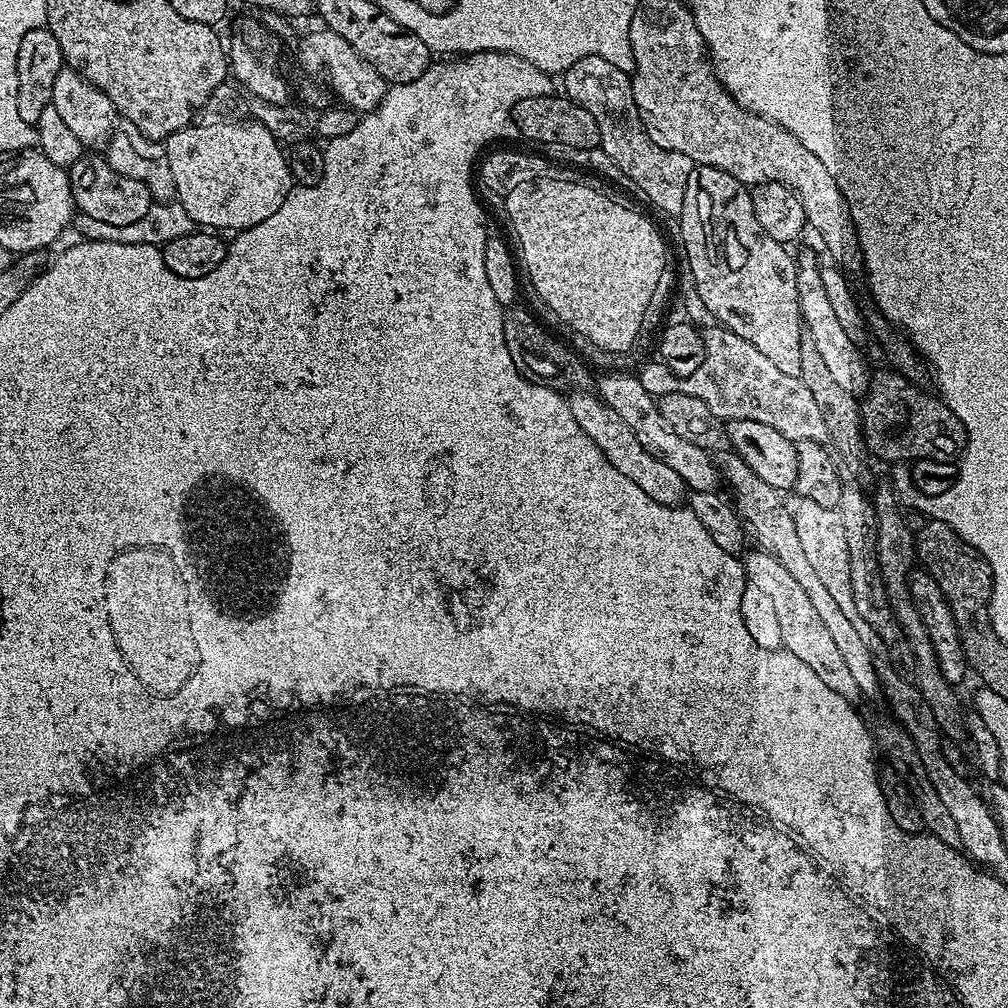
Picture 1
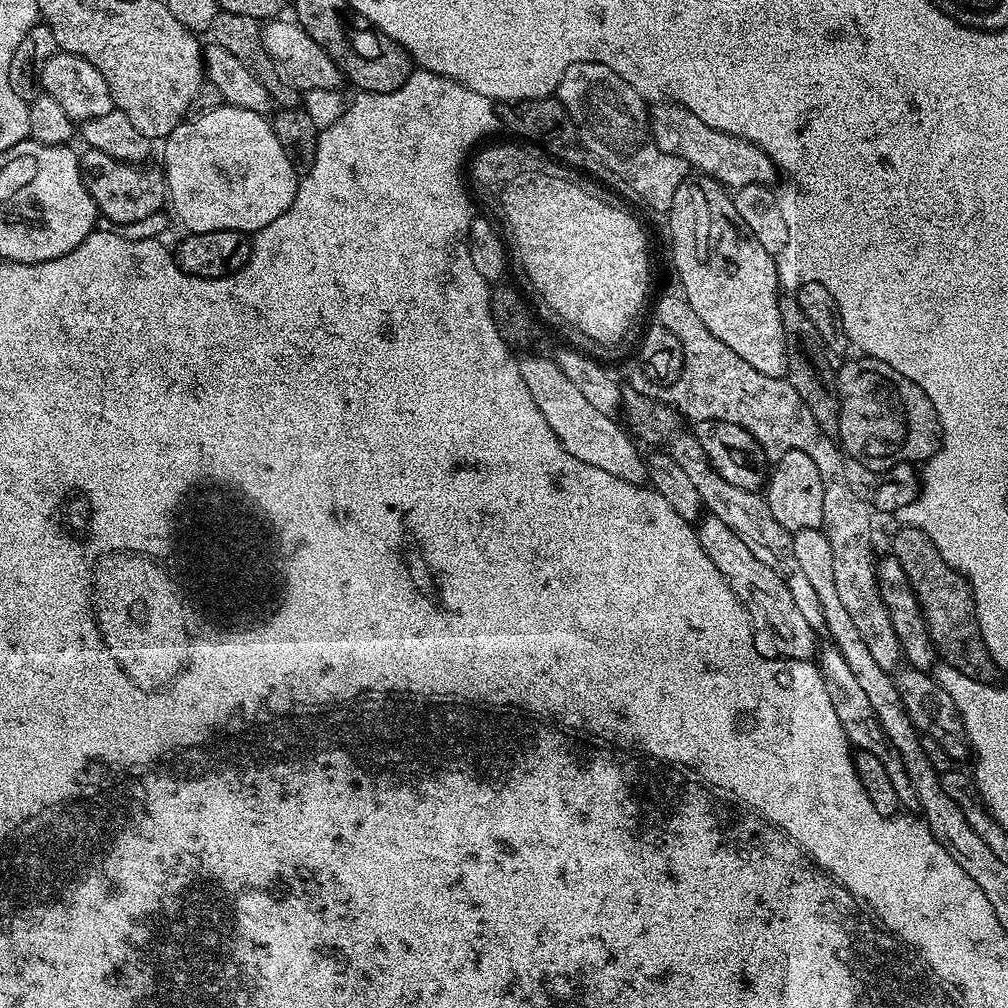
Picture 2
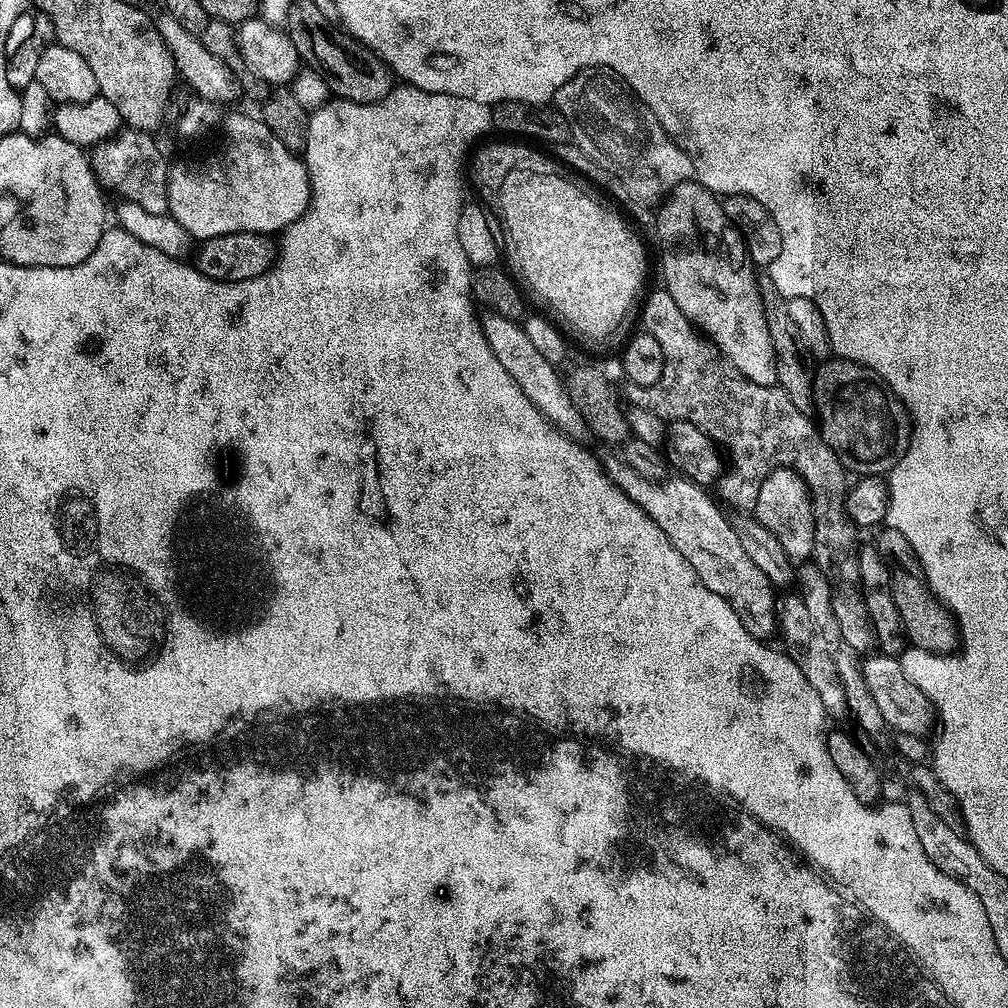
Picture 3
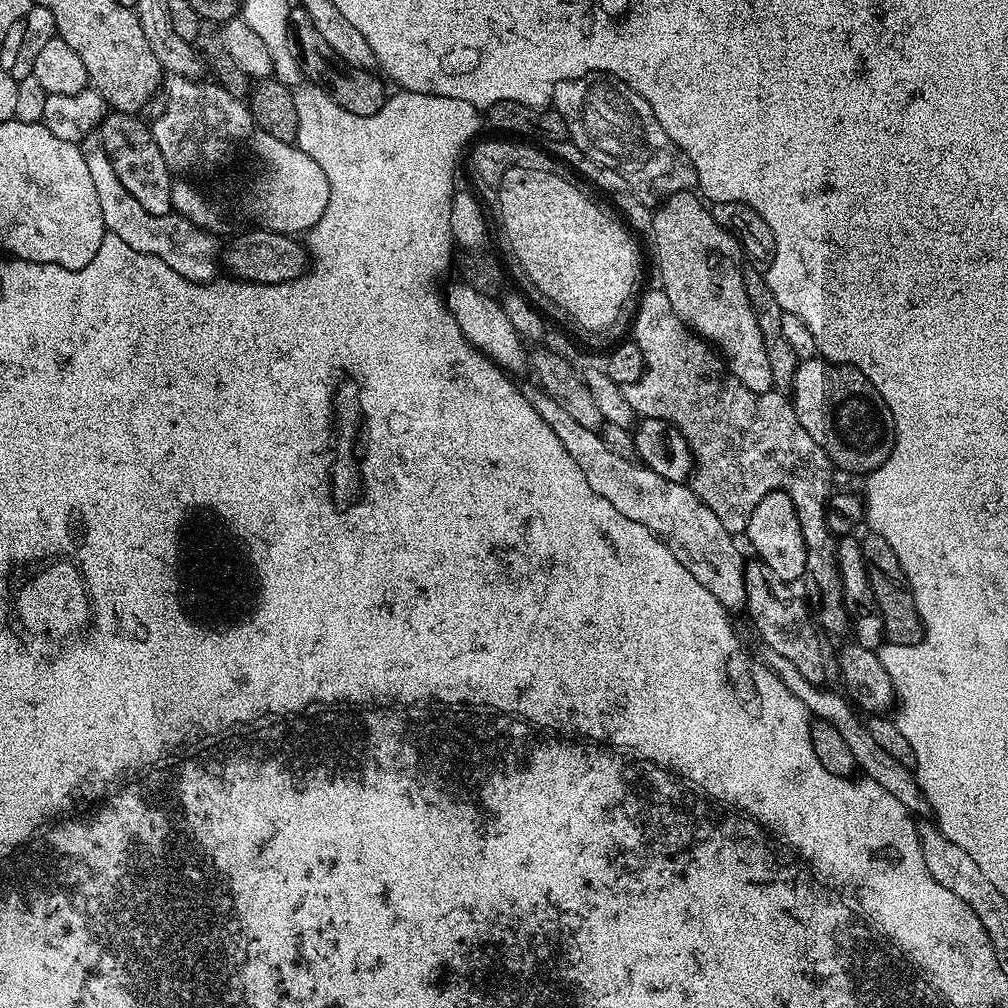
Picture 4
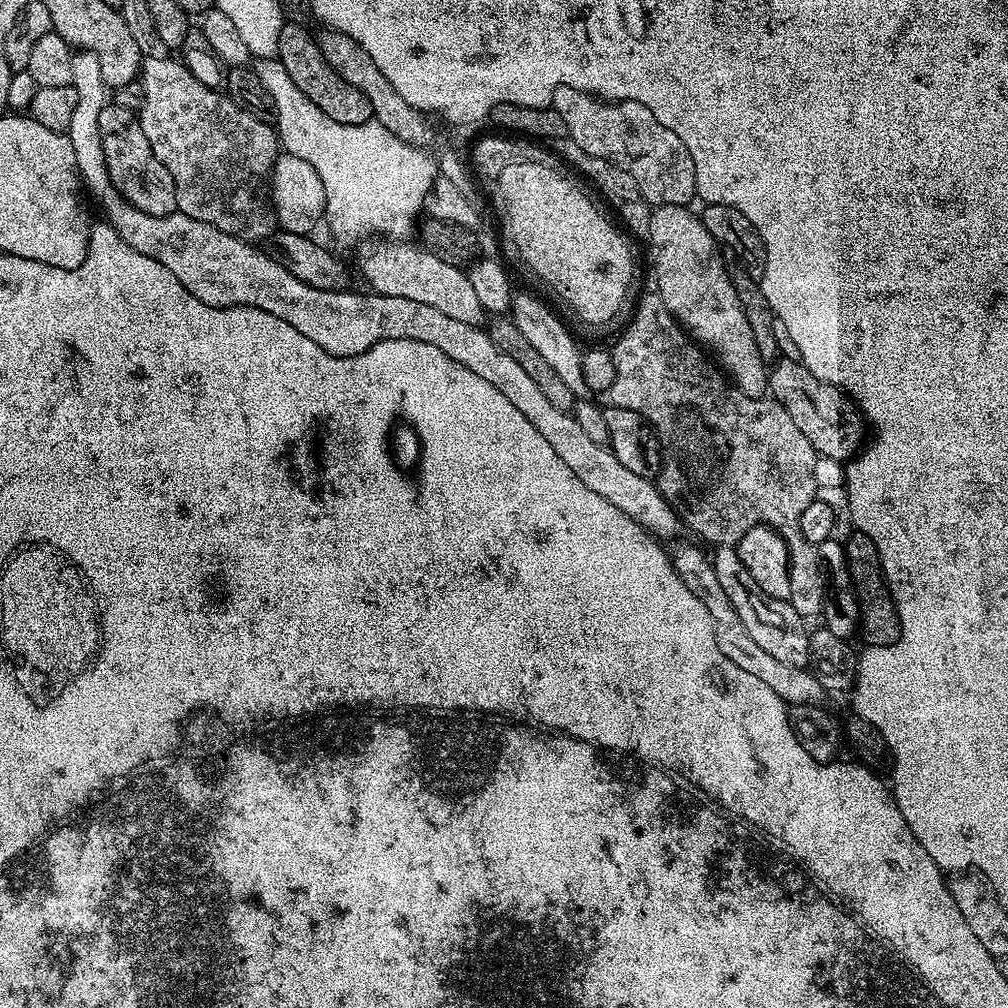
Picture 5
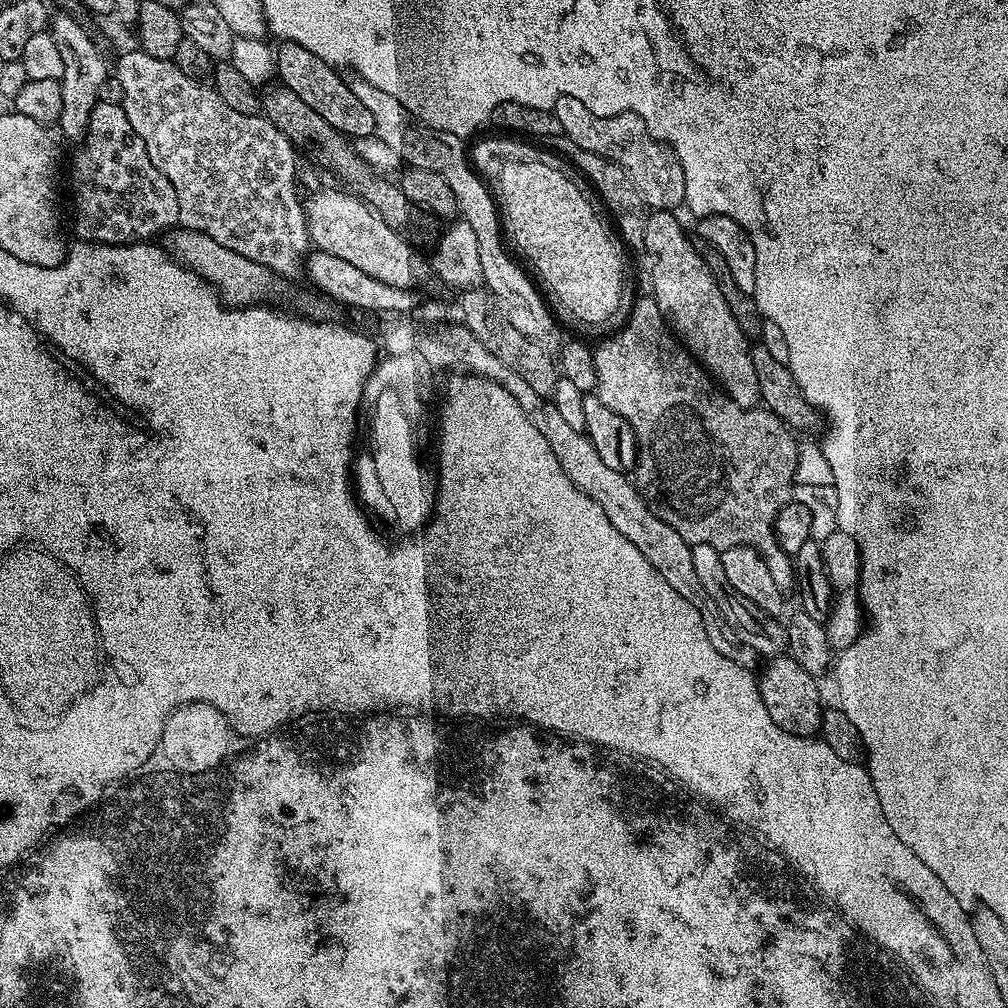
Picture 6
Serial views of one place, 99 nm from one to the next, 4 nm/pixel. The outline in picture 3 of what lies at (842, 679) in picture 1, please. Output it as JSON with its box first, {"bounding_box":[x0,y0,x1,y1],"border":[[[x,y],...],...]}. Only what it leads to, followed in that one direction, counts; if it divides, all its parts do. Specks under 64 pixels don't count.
{"bounding_box":[606,459,778,642],"border":[[[619,459],[616,460],[612,460],[609,462],[608,468],[606,468],[607,475],[611,476],[615,484],[618,485],[618,487],[622,489],[623,492],[626,493],[626,495],[630,497],[631,500],[636,505],[638,505],[639,508],[642,509],[648,517],[654,519],[656,525],[661,527],[662,532],[666,534],[666,536],[670,539],[672,548],[678,550],[678,552],[682,554],[682,556],[686,558],[688,562],[690,562],[690,566],[696,574],[697,581],[700,584],[706,586],[708,590],[714,591],[714,594],[718,594],[719,596],[723,596],[727,599],[728,604],[736,612],[737,619],[742,622],[742,624],[744,625],[744,627],[746,627],[746,630],[749,631],[752,637],[756,637],[759,640],[763,640],[765,642],[769,641],[769,637],[771,635],[774,636],[778,630],[778,598],[777,596],[774,596],[774,594],[776,594],[775,587],[770,582],[768,576],[766,576],[766,574],[764,574],[764,572],[762,572],[762,570],[760,570],[760,568],[757,567],[755,563],[753,563],[752,559],[750,559],[749,556],[746,556],[746,552],[744,552],[733,523],[726,520],[725,516],[716,506],[715,502],[705,493],[707,491],[701,485],[695,484],[691,480],[682,476],[677,476],[678,478],[674,480],[668,478],[665,479],[663,482],[650,481],[646,478],[642,478],[642,474],[638,474],[636,471],[634,471],[633,468],[629,468],[627,464],[621,462]]]}

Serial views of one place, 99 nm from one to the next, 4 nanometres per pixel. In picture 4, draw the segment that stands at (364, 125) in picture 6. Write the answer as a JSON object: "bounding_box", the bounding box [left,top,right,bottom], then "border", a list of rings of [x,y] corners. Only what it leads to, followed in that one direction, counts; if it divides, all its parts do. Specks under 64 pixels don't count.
{"bounding_box":[288,7,386,116],"border":[[[289,7],[288,26],[294,37],[294,44],[298,49],[298,59],[301,68],[304,69],[305,77],[311,83],[318,84],[327,90],[334,98],[334,102],[338,102],[338,106],[359,116],[369,116],[384,105],[386,91],[384,92],[383,82],[375,76],[377,73],[367,68],[350,68],[337,60],[336,55],[330,50],[330,46],[326,46],[326,38],[322,38],[322,34],[318,34],[318,30],[314,26],[314,18],[310,18],[310,14],[305,8]]]}

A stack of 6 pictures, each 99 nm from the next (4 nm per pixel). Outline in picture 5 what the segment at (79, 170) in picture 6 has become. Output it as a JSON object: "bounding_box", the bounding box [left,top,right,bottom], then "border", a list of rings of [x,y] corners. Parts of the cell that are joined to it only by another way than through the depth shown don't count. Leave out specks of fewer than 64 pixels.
{"bounding_box":[98,102,176,216],"border":[[[113,102],[104,105],[98,114],[98,134],[102,134],[102,150],[106,154],[106,166],[114,186],[124,199],[138,210],[151,216],[165,216],[176,211],[176,187],[170,170],[154,158],[150,141],[142,134],[139,115],[130,109],[123,109]]]}

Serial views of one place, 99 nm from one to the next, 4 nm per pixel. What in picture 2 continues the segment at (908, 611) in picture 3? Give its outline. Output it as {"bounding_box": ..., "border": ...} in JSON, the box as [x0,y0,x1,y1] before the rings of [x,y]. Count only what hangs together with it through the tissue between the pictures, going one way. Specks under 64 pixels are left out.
{"bounding_box":[890,526,990,681],"border":[[[900,526],[892,536],[890,555],[902,566],[908,584],[916,592],[937,657],[953,672],[983,681],[984,671],[990,668],[990,657],[980,637],[980,627],[976,625],[976,607],[968,581],[940,557],[934,542],[917,528]]]}

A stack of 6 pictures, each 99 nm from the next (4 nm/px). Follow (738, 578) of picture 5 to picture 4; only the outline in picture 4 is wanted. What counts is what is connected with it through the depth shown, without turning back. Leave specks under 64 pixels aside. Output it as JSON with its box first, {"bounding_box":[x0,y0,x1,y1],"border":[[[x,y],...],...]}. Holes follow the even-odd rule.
{"bounding_box":[743,562,824,685],"border":[[[759,562],[743,565],[745,594],[747,596],[746,612],[752,615],[756,623],[756,632],[769,645],[771,651],[782,654],[782,658],[794,662],[794,666],[812,684],[823,685],[824,659],[822,658],[822,641],[816,637],[817,625],[814,616],[808,613],[804,600],[795,591],[793,585],[787,584],[774,570],[770,570]],[[813,624],[813,625],[812,625]]]}

